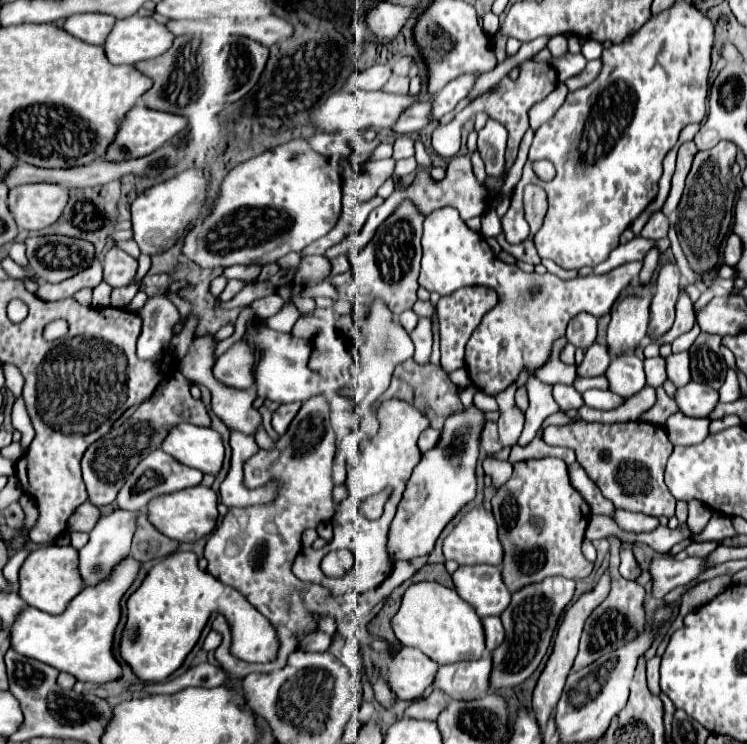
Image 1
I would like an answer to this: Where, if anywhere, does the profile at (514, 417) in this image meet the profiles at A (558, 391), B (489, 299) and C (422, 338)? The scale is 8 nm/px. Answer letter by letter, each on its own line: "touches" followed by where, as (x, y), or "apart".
A: apart
B: apart
C: apart

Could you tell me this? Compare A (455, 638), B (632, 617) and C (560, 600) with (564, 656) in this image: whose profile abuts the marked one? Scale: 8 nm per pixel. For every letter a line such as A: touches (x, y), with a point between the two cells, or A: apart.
A: apart
B: touches (589, 615)
C: touches (559, 622)

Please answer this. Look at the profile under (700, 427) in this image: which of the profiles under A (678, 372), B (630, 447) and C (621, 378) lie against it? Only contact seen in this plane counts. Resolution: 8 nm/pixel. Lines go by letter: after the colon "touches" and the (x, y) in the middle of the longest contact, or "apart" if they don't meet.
A: apart
B: touches (667, 436)
C: apart

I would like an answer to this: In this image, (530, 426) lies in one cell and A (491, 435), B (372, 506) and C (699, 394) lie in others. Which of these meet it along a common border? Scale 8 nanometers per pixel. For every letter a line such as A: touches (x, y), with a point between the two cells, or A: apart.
A: apart
B: apart
C: apart

